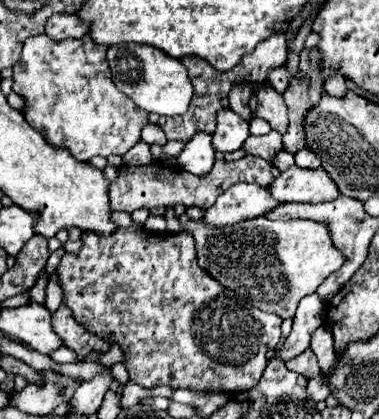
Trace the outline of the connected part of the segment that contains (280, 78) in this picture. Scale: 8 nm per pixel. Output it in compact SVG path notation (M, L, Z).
M278 67L278 69L272 69L272 71L268 73L268 79L270 79L272 87L274 87L278 93L284 93L284 91L288 89L290 81L292 81L292 75L288 73L286 67Z

